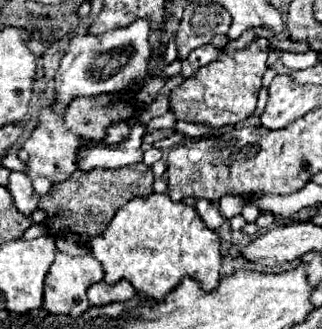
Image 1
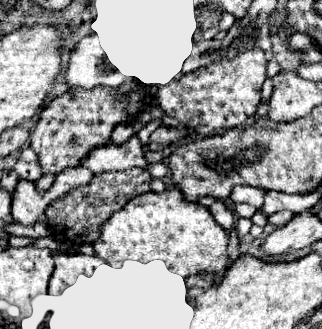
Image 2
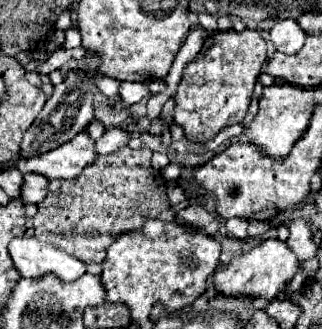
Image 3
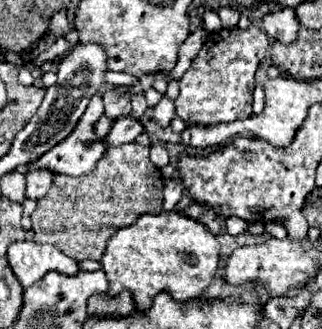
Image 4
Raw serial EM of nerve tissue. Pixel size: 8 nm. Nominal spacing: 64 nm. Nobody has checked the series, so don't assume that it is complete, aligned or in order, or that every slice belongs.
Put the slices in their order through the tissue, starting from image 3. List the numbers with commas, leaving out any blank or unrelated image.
3, 4, 1, 2

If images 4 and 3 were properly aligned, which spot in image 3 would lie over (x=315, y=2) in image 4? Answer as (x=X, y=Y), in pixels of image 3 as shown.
(x=318, y=8)

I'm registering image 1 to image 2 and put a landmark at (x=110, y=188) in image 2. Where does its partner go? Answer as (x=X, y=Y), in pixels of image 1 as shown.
(x=111, y=185)

